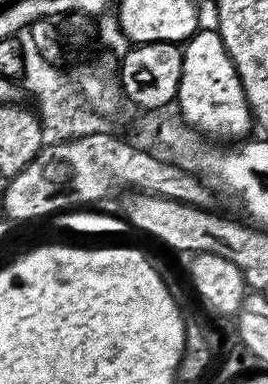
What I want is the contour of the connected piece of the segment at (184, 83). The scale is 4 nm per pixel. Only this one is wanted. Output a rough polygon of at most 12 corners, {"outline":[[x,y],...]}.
{"outline":[[216,30],[184,44],[180,118],[241,135],[251,112]]}

